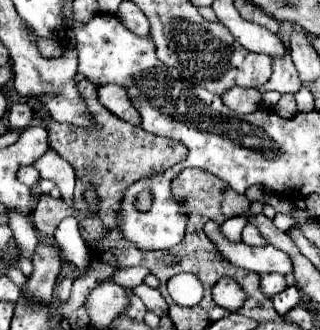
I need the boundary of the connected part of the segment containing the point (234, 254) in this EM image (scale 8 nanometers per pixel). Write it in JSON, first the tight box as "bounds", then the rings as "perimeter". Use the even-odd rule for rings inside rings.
{"bounds":[205,222,293,274],"perimeter":[[[207,222],[205,224],[205,234],[207,238],[215,244],[215,248],[223,254],[223,258],[227,258],[231,264],[257,272],[257,274],[269,274],[269,272],[279,272],[279,274],[291,274],[293,272],[293,264],[291,258],[285,256],[285,252],[277,250],[275,246],[267,244],[265,248],[251,248],[247,244],[243,244],[243,240],[239,242],[229,242],[223,232],[221,226],[217,222]]]}

